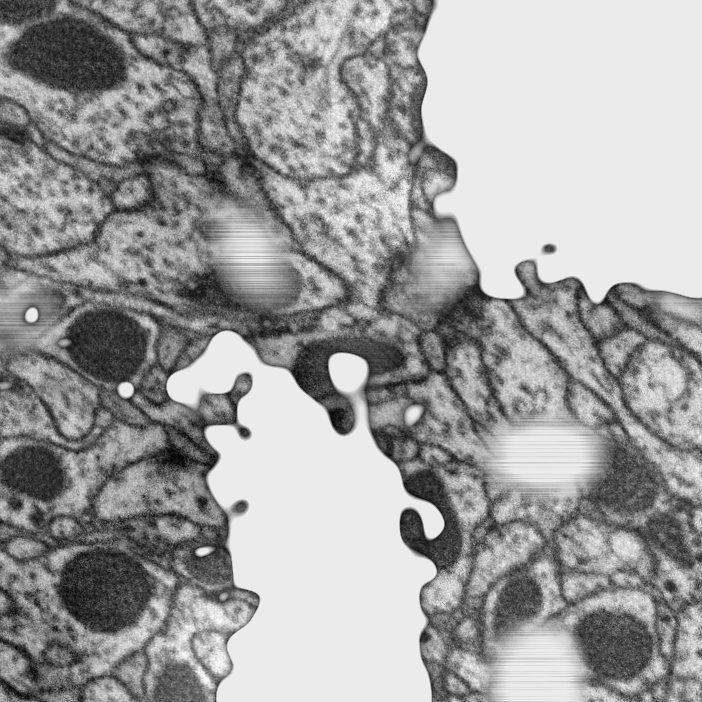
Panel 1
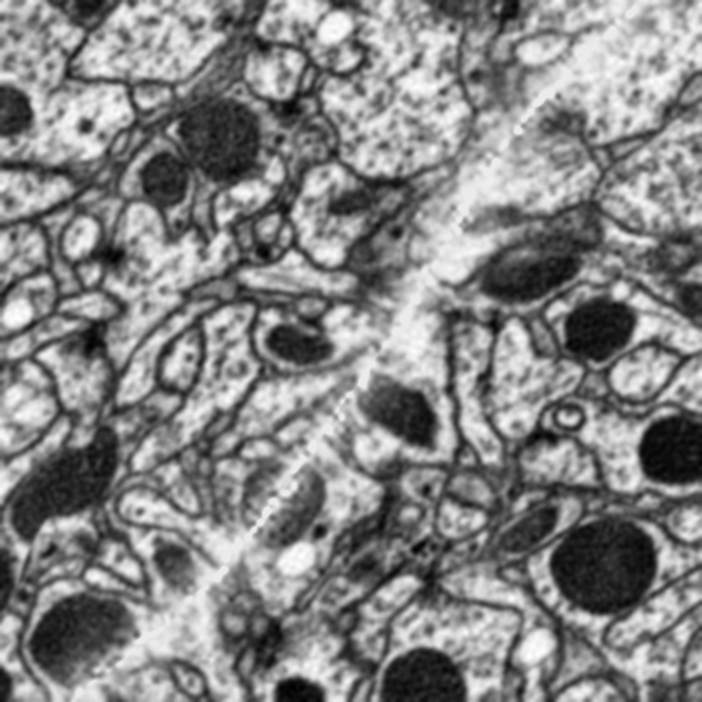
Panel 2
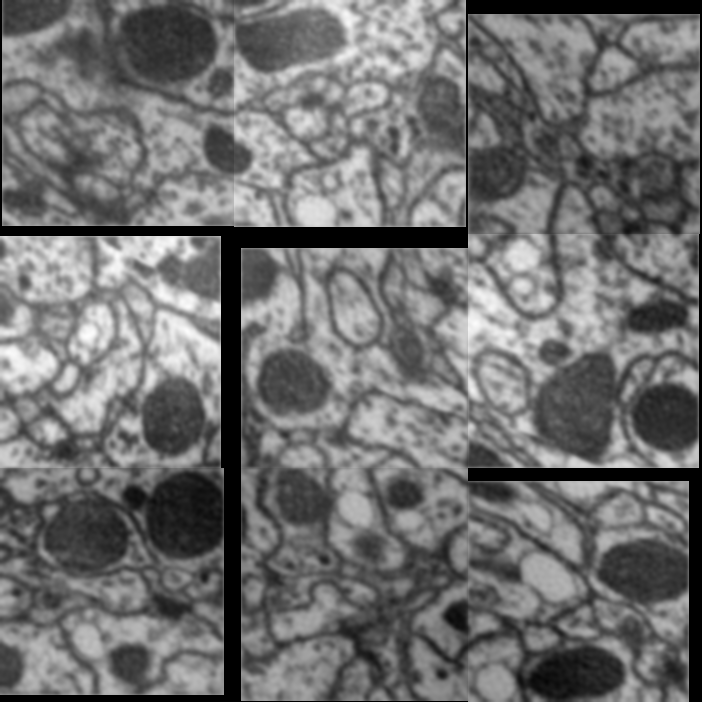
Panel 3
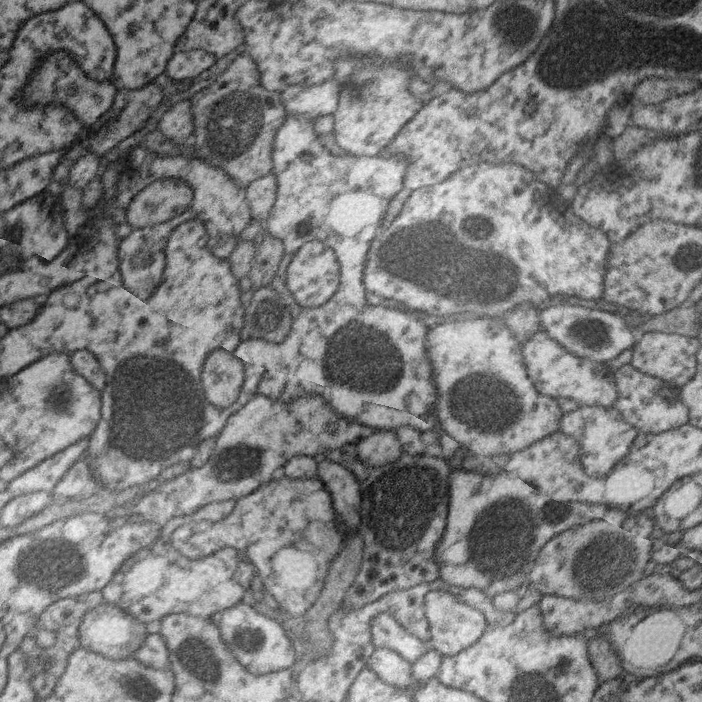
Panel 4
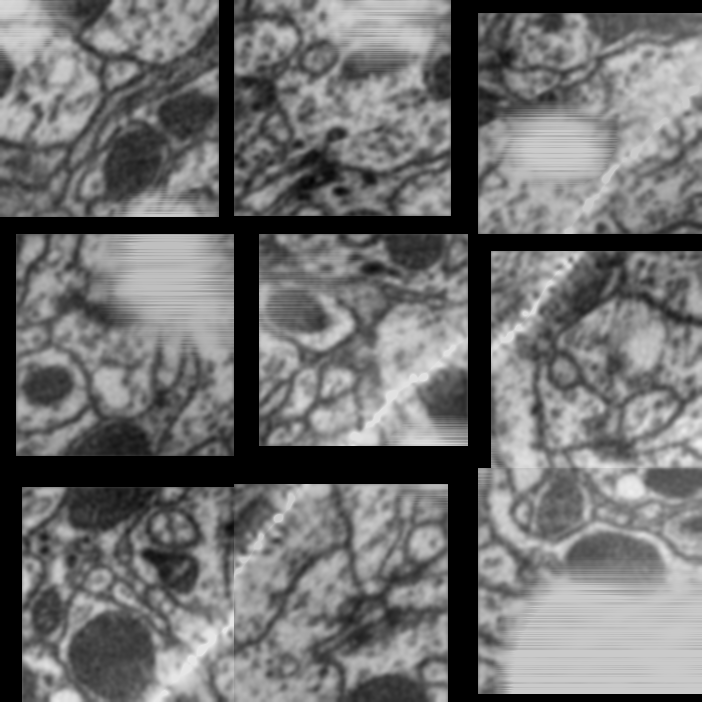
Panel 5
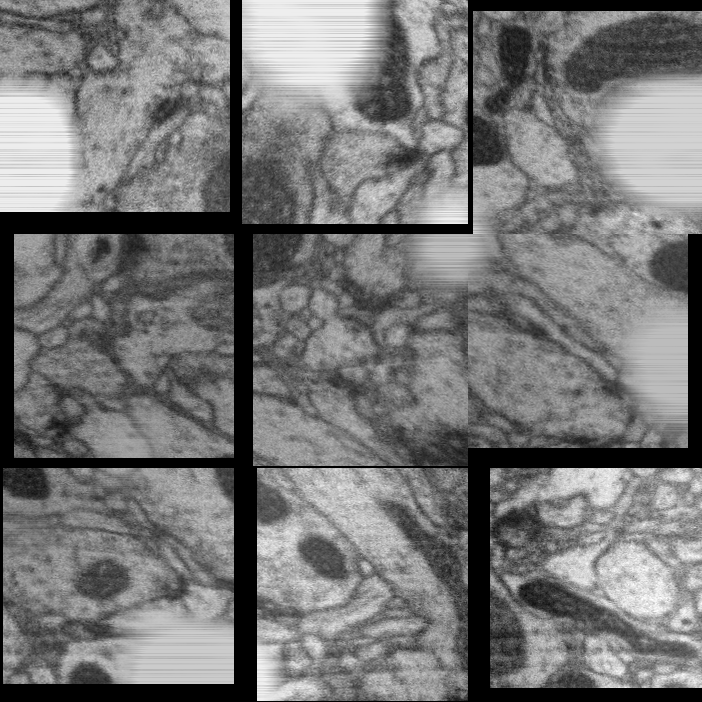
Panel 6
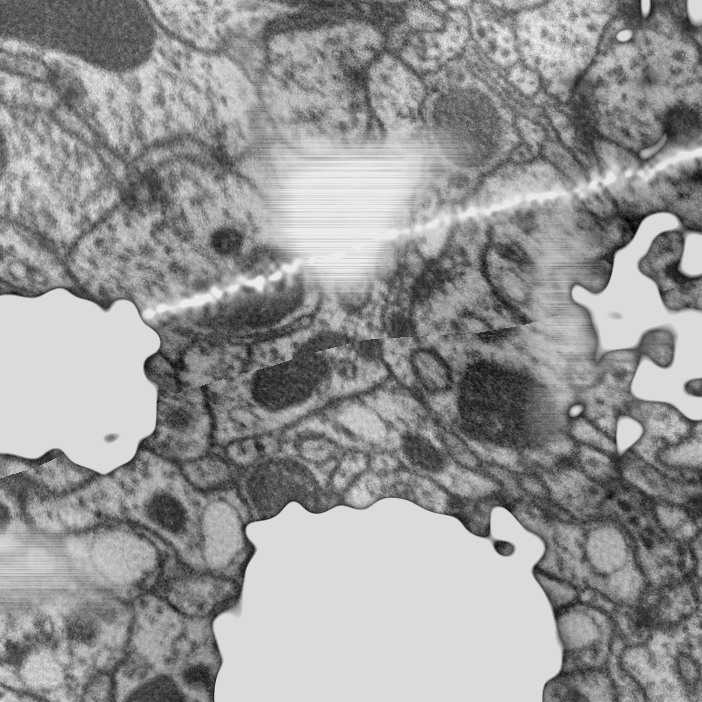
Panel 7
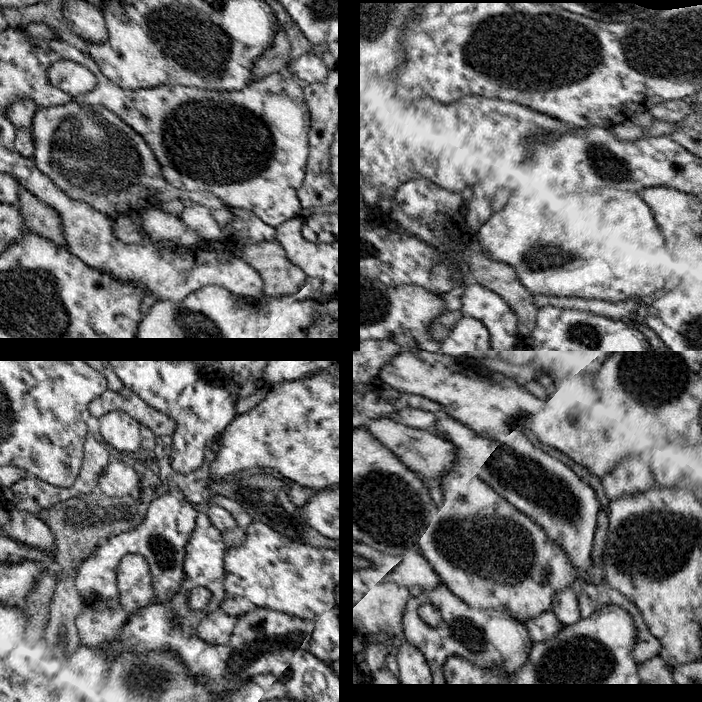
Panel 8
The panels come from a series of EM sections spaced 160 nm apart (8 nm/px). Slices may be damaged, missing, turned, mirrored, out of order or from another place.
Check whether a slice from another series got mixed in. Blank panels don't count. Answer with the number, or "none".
6

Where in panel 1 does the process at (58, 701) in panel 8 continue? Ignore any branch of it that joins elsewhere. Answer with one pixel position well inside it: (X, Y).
(358, 226)

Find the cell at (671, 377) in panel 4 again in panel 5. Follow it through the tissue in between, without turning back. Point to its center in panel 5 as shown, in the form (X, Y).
(648, 413)

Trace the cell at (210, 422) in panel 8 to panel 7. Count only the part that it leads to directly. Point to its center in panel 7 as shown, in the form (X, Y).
(560, 40)

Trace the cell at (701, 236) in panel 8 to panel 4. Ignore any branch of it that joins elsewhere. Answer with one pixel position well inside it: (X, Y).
(313, 276)

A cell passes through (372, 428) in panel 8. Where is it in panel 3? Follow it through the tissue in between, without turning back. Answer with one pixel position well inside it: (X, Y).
(427, 506)

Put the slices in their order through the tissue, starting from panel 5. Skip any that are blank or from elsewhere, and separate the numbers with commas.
5, 2, 1, 7, 4, 3, 8

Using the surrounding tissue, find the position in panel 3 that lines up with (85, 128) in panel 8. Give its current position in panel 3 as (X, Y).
(83, 514)

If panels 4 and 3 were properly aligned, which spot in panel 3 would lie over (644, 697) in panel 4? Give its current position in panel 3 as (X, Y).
(18, 654)

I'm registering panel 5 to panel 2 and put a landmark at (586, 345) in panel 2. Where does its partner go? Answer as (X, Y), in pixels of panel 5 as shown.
(605, 377)

